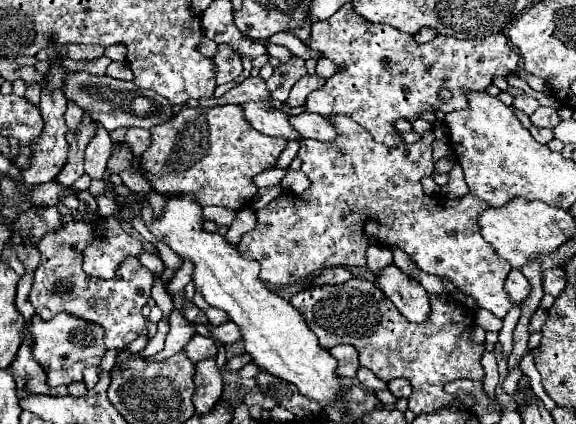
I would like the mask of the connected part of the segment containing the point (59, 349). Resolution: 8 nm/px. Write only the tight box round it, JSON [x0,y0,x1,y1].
[28,315,106,387]

